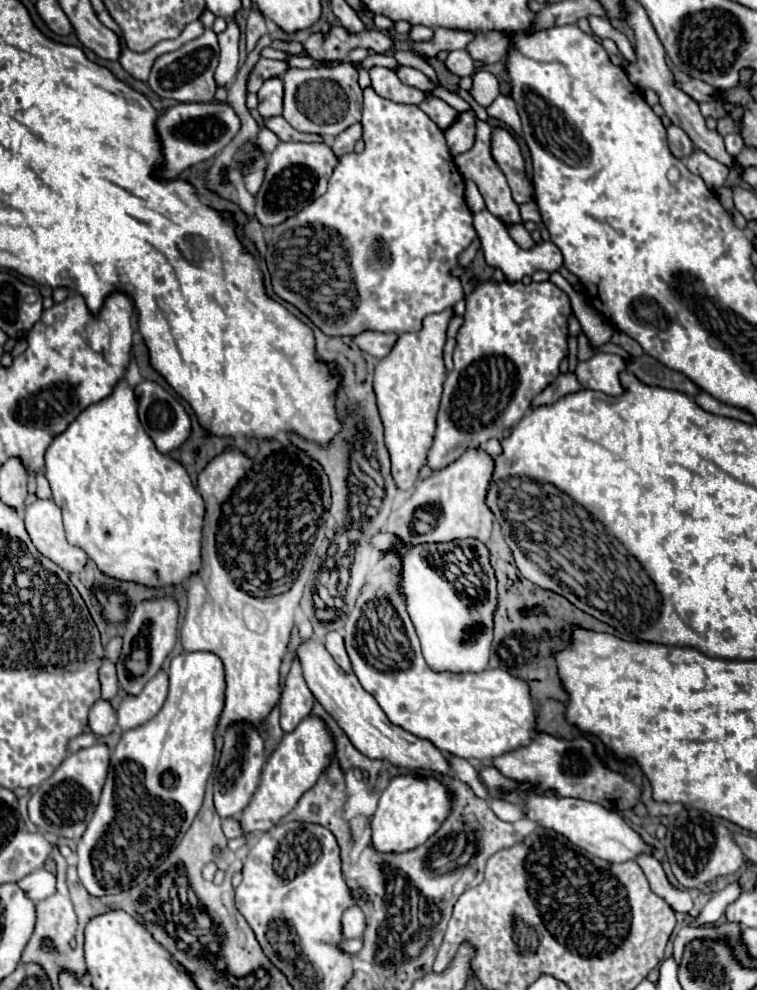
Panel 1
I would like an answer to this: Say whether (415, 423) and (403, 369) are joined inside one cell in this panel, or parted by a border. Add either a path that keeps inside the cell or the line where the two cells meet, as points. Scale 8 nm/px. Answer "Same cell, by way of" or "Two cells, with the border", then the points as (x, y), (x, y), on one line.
Same cell, by way of (401, 390)

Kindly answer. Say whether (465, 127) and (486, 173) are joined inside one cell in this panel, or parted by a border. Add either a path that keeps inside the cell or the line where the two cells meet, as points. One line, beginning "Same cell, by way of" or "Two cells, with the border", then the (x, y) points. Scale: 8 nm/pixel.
Two cells, with the border (454, 157), (458, 156), (459, 154), (464, 154), (465, 152), (467, 152), (467, 150), (470, 150), (473, 147), (478, 119)

